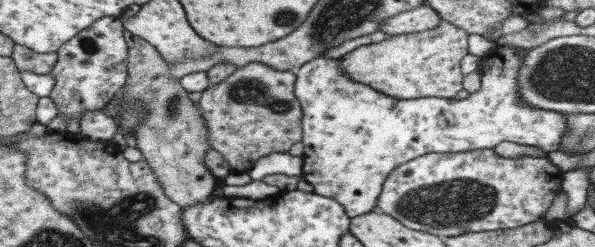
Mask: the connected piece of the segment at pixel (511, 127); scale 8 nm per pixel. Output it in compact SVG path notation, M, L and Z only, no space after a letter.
M495 45L480 58L480 87L464 99L423 97L411 100L391 98L365 84L349 80L339 68L336 59L325 56L301 64L294 73L294 95L301 109L302 164L301 176L313 187L313 193L329 197L341 206L351 220L375 210L383 181L393 168L427 153L456 153L492 149L507 141L518 145L533 146L543 152L559 150L561 138L567 130L565 113L529 107L521 103L517 93L517 68L521 68L528 48Z

